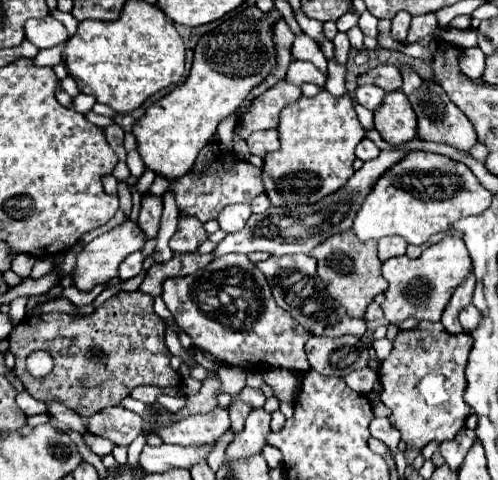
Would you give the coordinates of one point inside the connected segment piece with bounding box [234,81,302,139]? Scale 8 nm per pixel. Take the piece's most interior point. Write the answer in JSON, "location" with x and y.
{"location":[265,114]}

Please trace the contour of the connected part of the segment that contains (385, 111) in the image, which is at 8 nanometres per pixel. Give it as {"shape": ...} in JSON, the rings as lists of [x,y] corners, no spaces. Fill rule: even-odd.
{"shape":[[[402,91],[386,93],[384,105],[374,111],[374,127],[390,145],[402,145],[416,137],[416,113]]]}

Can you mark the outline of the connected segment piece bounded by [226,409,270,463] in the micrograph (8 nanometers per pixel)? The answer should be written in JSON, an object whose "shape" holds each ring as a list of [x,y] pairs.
{"shape":[[[254,409],[244,425],[244,431],[234,437],[226,449],[226,461],[234,463],[236,459],[250,459],[256,453],[262,453],[266,437],[270,431],[270,415],[264,409]]]}

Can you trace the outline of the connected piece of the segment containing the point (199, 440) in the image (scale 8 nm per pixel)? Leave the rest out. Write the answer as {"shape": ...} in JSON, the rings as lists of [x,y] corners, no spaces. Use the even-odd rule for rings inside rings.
{"shape":[[[158,401],[148,405],[150,419],[144,419],[144,431],[158,435],[164,443],[174,445],[202,445],[218,441],[230,427],[228,411],[218,407],[210,413],[198,413],[180,421],[172,421],[174,413],[164,409]]]}

